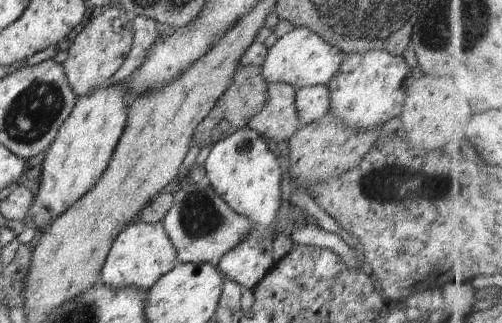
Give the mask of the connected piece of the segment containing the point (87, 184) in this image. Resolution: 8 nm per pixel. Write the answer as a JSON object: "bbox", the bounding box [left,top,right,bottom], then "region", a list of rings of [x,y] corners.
{"bbox":[23,82,133,228],"region":[[[121,82],[98,88],[77,101],[47,151],[39,192],[23,221],[26,228],[47,228],[48,221],[62,215],[97,184],[123,136],[127,122],[126,113],[133,100],[128,85]]]}

